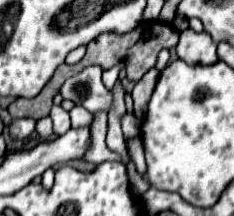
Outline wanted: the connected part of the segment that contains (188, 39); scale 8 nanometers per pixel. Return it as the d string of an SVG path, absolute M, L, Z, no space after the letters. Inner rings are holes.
M191 28L179 34L179 44L175 46L177 56L187 64L215 64L217 44L207 36L207 32L195 32Z

